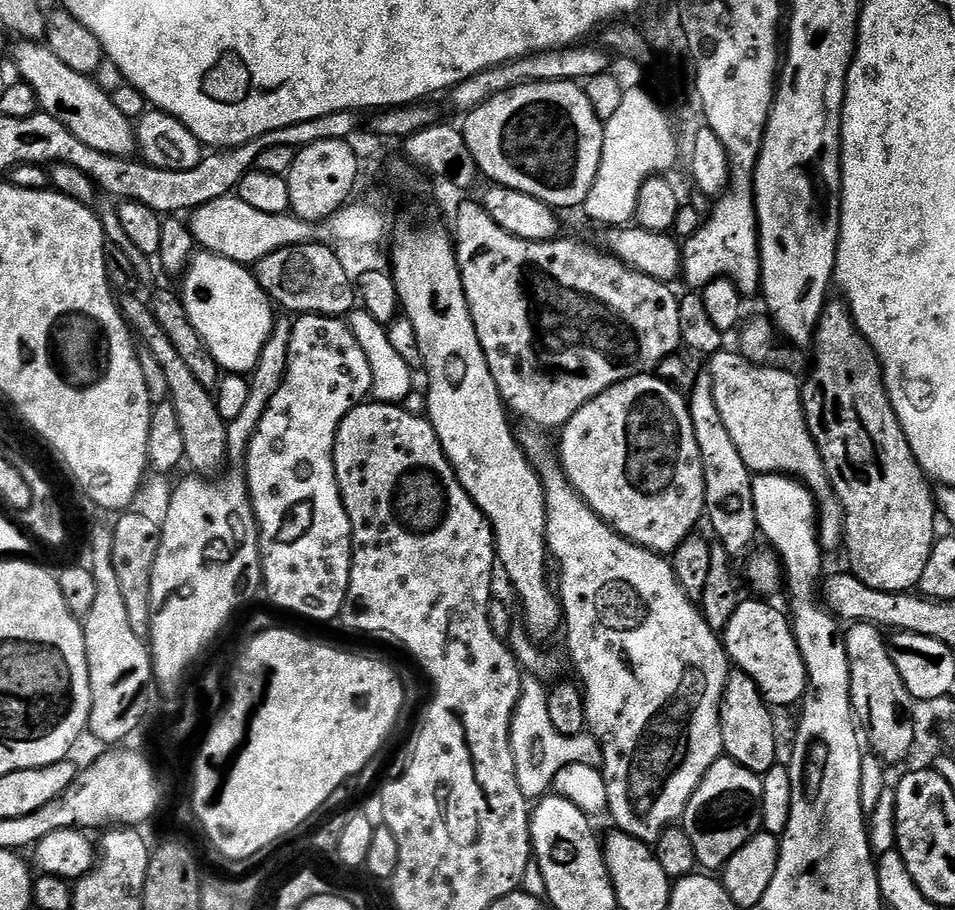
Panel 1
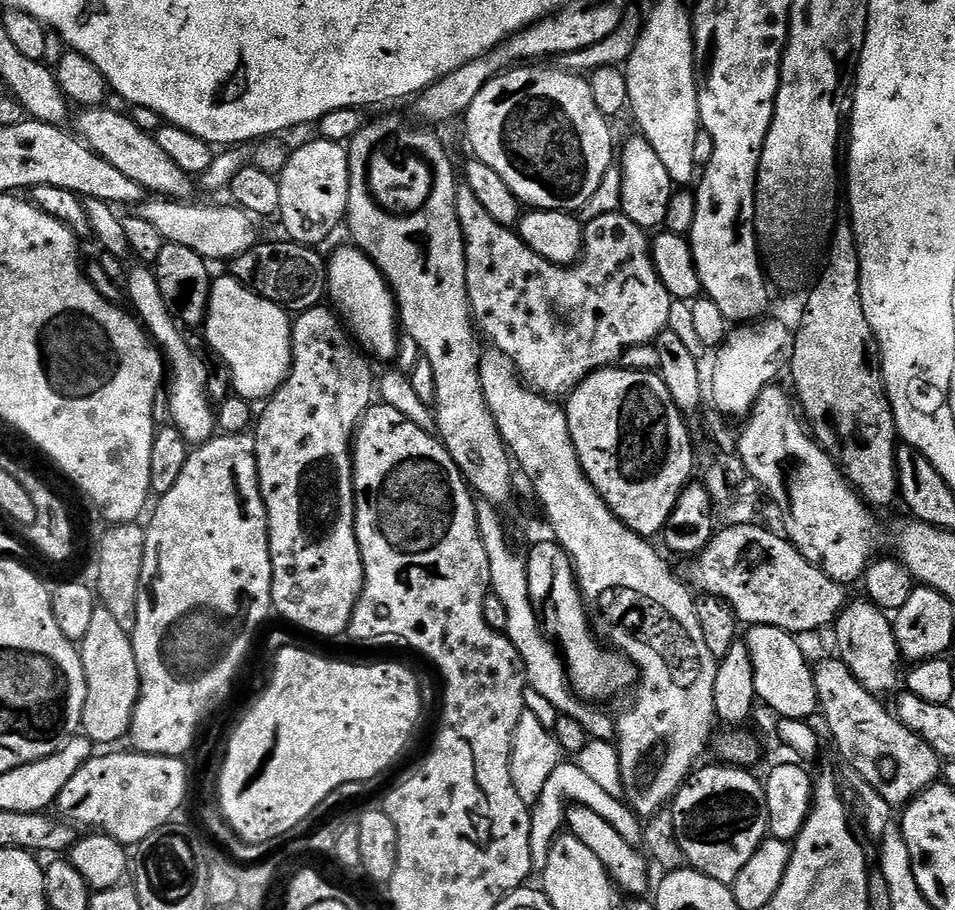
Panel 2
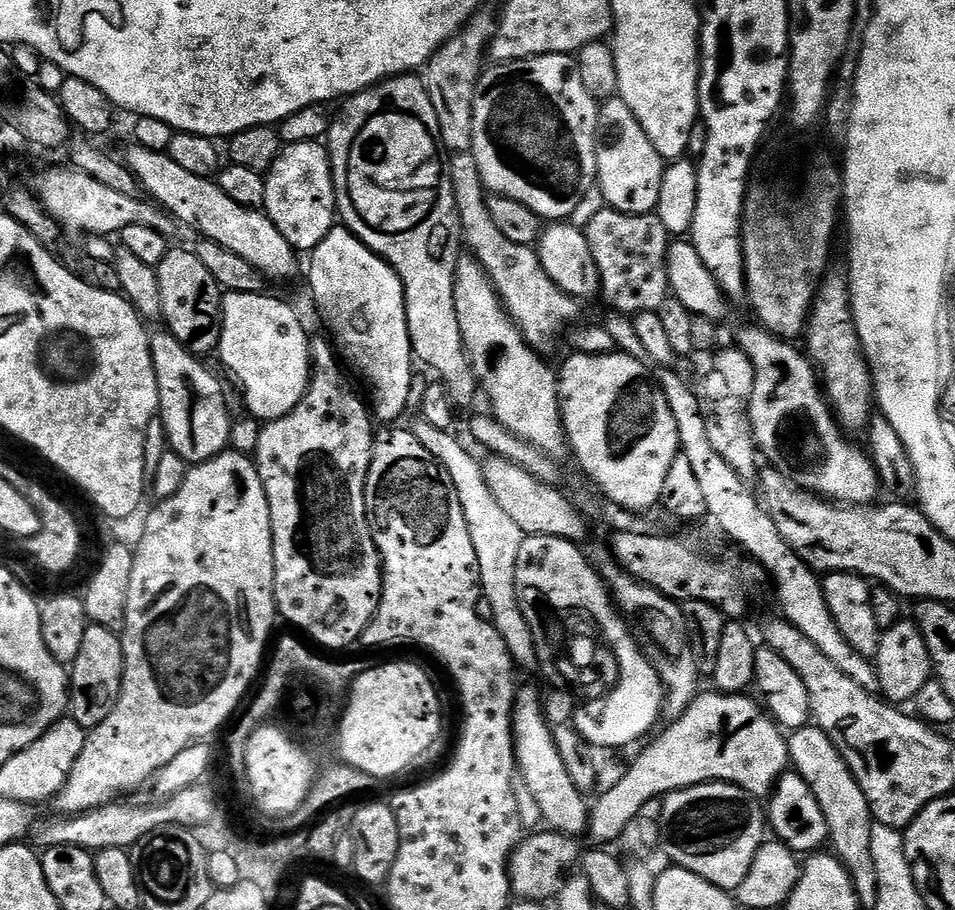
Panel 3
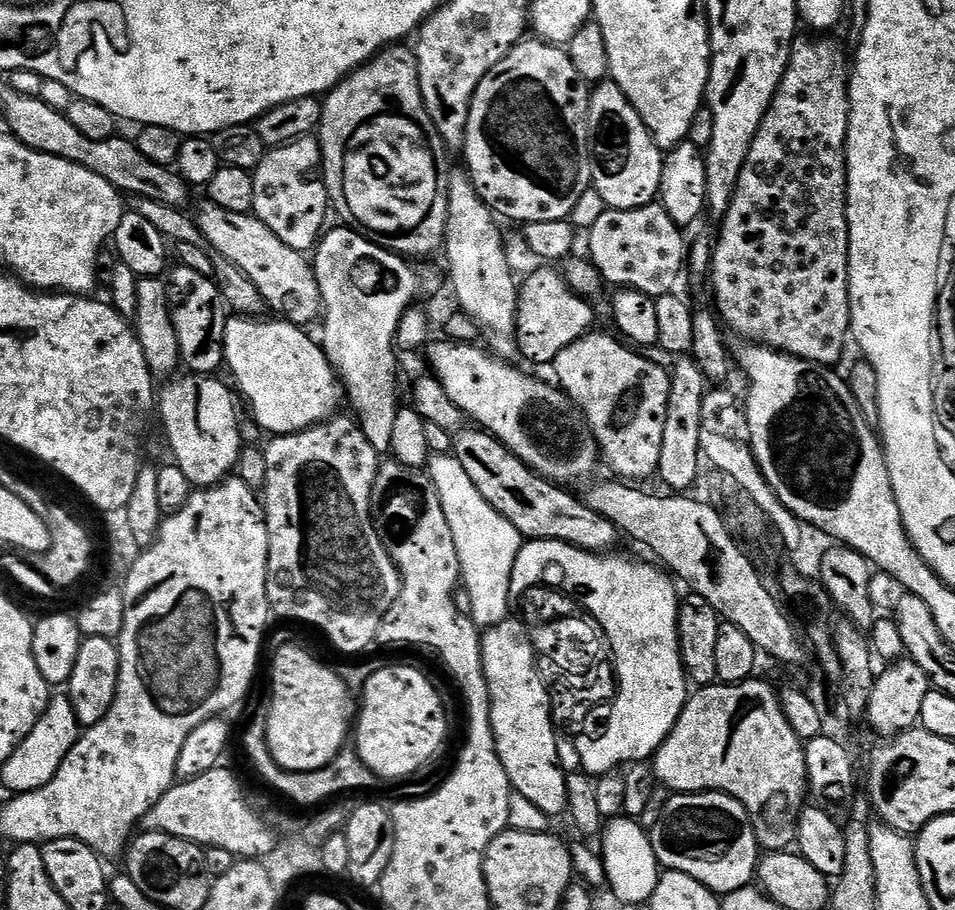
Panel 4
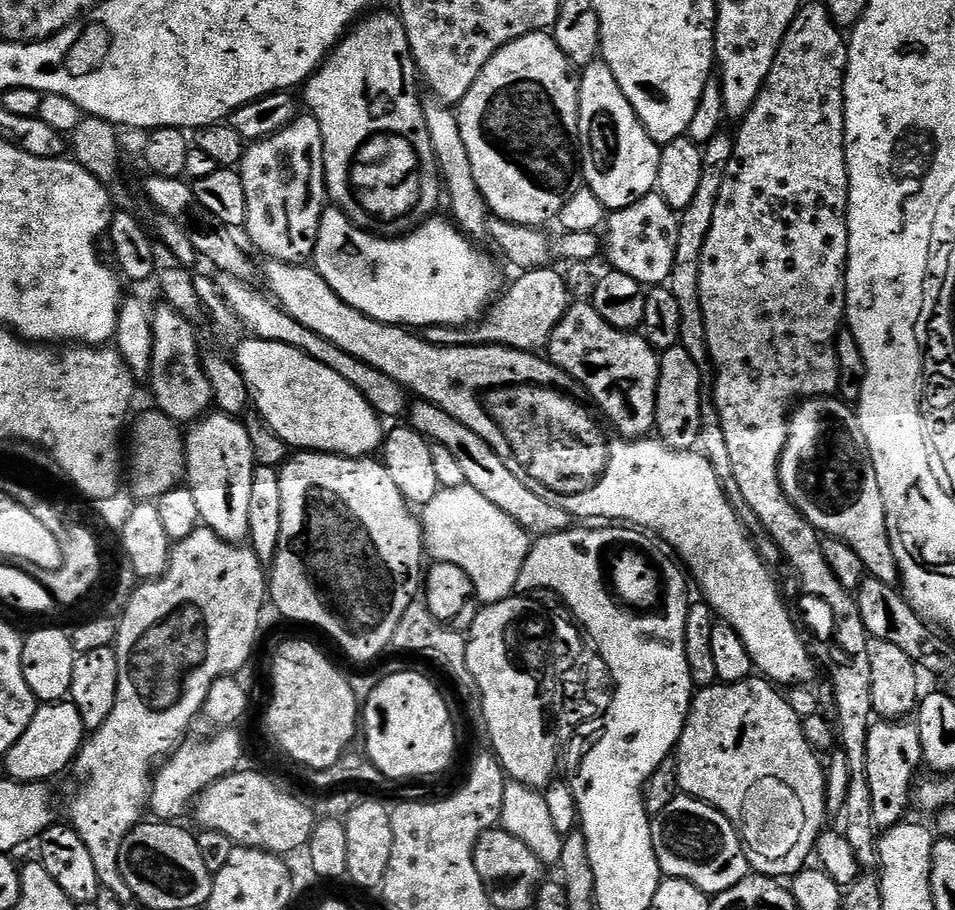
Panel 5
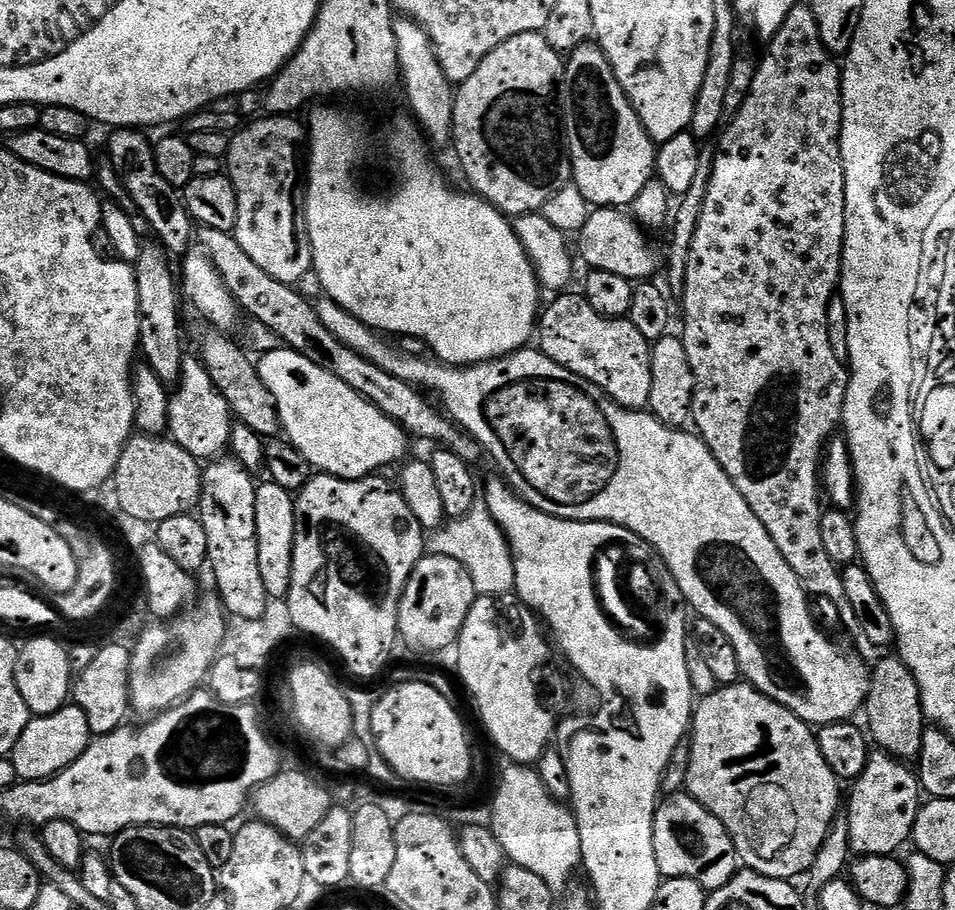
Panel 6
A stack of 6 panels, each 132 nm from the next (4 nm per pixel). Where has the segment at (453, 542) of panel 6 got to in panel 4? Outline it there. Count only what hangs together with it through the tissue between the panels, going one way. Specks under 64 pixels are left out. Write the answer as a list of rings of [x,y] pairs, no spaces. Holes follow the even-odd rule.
[[[436,454],[428,460],[426,475],[432,480],[432,485],[438,490],[438,498],[442,502],[442,510],[446,514],[446,522],[450,522],[450,534],[454,534],[454,550],[458,550],[460,563],[460,579],[463,591],[470,594],[470,615],[476,627],[483,630],[492,628],[498,622],[509,619],[508,604],[513,603],[514,597],[510,590],[510,578],[514,574],[514,562],[522,547],[520,531],[509,520],[502,518],[482,494],[478,494],[478,486],[470,482],[470,474],[462,470],[462,462],[458,462],[451,454]]]

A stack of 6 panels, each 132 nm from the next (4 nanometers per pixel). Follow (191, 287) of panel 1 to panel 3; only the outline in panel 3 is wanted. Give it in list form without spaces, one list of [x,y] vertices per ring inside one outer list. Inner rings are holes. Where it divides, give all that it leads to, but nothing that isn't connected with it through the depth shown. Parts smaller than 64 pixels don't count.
[[[230,292],[222,300],[222,323],[220,325],[220,346],[218,357],[236,375],[238,383],[244,387],[244,404],[247,411],[261,422],[277,420],[308,393],[308,381],[312,378],[312,354],[310,336],[304,333],[300,316],[288,304],[275,300],[269,294],[258,292]]]

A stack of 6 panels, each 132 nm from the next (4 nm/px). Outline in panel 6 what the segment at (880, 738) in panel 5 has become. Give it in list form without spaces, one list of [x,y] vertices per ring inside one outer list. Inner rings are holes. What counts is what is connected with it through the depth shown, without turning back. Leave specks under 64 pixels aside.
[[[873,751],[866,762],[866,770],[851,785],[852,797],[846,800],[846,819],[849,826],[849,842],[851,851],[857,857],[861,856],[890,856],[895,857],[896,851],[912,839],[912,827],[920,813],[922,803],[922,789],[919,775],[912,772],[907,763],[896,759],[886,752]]]

